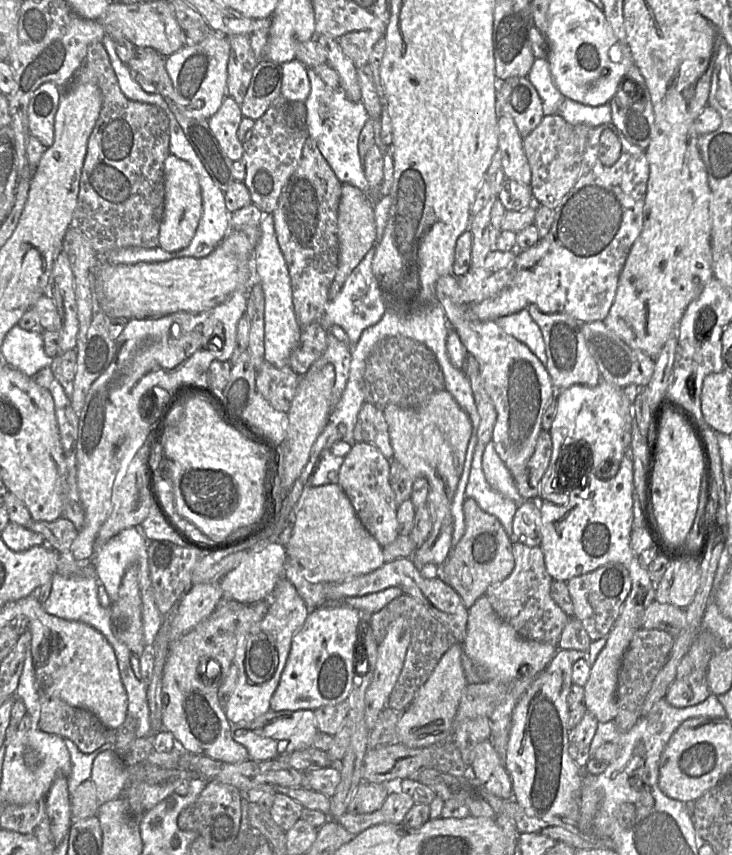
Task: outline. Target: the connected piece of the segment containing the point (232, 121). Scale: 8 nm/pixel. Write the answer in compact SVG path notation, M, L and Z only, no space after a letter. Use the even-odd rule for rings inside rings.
M226 95L218 111L209 119L209 126L225 154L233 161L242 158L244 147L237 132L243 116L240 106Z

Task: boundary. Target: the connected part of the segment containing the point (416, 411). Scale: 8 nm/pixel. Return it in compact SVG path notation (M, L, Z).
M446 390L431 395L415 408L401 408L390 404L383 410L388 425L394 458L410 473L413 479L424 477L428 481L427 506L432 518L432 529L411 559L420 570L426 564L443 564L452 550L453 517L451 503L465 461L467 446L472 434L468 415Z

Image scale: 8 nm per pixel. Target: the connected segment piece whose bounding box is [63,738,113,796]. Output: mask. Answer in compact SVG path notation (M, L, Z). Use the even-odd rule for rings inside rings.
M66 738L63 740L71 760L71 771L67 778L68 792L71 796L83 781L91 778L92 764L96 756L104 751L113 750L113 745L106 743L92 753L83 753L71 740Z

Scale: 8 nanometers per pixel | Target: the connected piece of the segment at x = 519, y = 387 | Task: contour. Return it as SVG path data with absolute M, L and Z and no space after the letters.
M445 275L437 281L436 299L440 302L450 322L451 329L457 332L468 354L472 355L479 365L484 388L497 412L491 441L497 454L514 477L522 471L535 450L537 438L542 430L543 413L549 401L556 396L556 389L545 366L525 344L504 332L495 321L479 321L473 316L470 309L472 304L463 301L462 290L457 277Z

